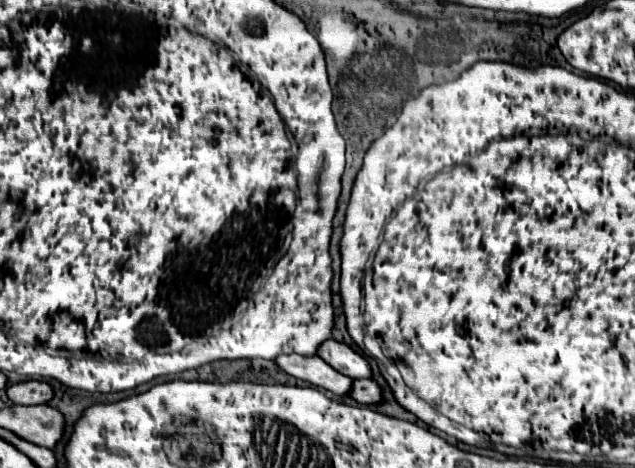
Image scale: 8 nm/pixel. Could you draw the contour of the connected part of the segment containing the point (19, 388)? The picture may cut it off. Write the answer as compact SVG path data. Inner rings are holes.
M24 380L10 384L6 394L14 404L46 404L52 398L52 388L40 380Z

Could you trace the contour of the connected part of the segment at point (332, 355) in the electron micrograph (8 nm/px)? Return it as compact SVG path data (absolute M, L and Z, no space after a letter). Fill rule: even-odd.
M332 338L322 342L322 346L318 348L318 356L348 378L370 378L370 364L366 362L366 358L342 342L336 342Z

